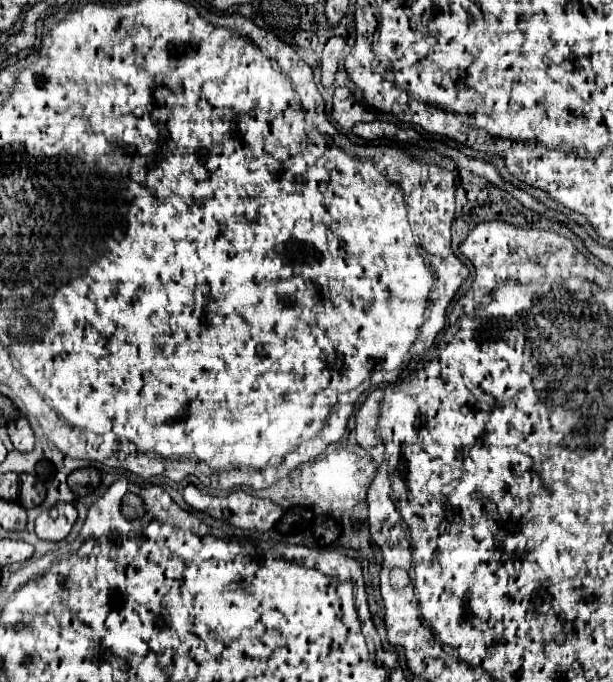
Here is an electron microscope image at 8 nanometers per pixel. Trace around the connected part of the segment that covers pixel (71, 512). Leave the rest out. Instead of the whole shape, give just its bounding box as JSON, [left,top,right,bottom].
[35,501,77,541]

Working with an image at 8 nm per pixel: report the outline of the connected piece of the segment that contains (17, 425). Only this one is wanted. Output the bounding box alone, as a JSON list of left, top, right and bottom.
[7,417,35,453]

